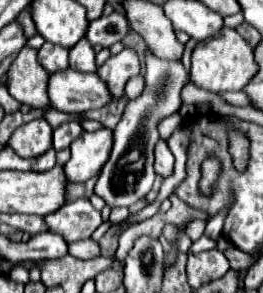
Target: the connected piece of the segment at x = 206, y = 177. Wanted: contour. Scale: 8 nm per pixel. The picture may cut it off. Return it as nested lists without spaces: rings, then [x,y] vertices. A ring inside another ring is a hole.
[[[207,158],[203,162],[203,180],[201,180],[201,188],[205,194],[211,190],[211,184],[215,184],[217,174],[219,174],[219,160]]]

